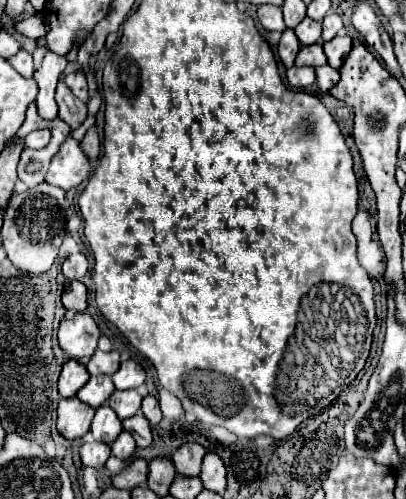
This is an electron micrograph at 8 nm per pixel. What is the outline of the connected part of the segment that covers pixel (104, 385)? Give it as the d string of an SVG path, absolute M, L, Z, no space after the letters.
M96 375L90 377L90 381L78 391L78 399L90 407L100 407L108 401L108 397L114 393L114 383L108 375Z

